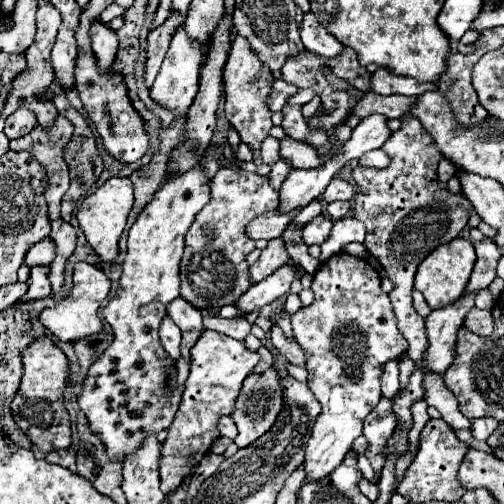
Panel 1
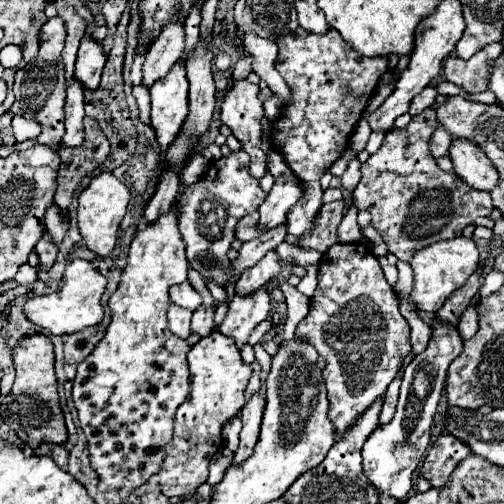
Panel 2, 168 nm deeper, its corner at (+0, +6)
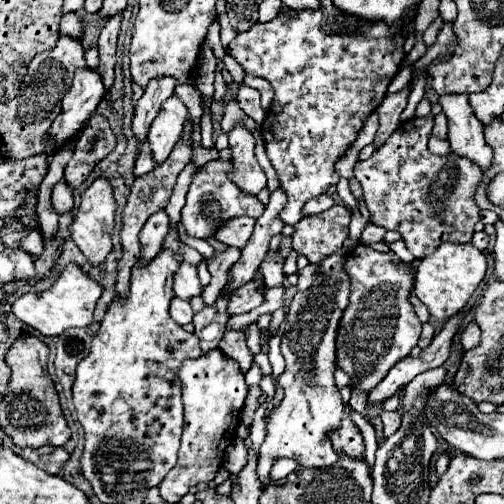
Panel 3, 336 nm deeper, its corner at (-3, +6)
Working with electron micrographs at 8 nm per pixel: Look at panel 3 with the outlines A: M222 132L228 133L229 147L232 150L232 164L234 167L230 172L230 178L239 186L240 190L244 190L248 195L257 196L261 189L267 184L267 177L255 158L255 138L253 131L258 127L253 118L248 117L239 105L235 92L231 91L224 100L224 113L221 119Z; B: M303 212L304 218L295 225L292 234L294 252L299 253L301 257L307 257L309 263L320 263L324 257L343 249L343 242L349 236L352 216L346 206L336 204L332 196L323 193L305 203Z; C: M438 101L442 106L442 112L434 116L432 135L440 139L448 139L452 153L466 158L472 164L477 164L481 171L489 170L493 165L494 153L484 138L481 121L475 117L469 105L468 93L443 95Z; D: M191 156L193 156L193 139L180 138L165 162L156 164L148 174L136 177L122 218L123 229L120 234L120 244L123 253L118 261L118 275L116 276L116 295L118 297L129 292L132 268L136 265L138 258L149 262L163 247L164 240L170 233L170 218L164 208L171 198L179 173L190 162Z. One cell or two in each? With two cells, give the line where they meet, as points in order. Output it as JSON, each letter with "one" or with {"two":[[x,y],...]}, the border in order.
{"A":{"two":[[252,131],[241,122],[238,122],[228,133]]},"B":{"two":[[335,204],[320,213],[304,216]]},"C":{"two":[[443,111],[447,121],[448,138]]},"D":{"two":[[163,209],[155,211],[144,222],[138,236],[140,243],[139,257]]}}

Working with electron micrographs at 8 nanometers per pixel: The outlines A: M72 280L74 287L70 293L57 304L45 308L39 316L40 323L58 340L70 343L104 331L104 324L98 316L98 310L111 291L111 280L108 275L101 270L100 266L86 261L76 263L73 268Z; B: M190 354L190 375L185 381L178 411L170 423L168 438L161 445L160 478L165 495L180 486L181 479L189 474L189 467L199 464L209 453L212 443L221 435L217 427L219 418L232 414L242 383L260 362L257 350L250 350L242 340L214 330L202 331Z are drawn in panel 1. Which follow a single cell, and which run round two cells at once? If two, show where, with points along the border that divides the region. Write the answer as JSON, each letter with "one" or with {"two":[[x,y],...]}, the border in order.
{"A":"one","B":"one"}

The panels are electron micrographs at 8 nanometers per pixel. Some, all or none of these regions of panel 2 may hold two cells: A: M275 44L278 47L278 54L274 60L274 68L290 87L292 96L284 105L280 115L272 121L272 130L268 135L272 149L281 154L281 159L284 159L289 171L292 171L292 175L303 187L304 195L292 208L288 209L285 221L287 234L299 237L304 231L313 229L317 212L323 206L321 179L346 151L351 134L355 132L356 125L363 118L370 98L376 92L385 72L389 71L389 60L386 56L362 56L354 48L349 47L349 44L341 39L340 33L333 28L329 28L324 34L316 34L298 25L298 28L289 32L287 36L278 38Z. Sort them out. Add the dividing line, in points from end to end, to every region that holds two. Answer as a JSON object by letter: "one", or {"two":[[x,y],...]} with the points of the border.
{"A":"one"}

